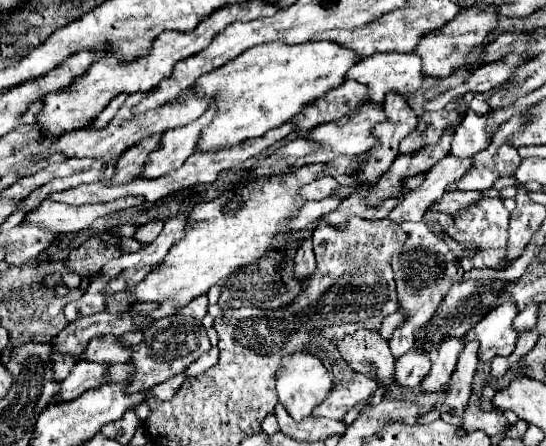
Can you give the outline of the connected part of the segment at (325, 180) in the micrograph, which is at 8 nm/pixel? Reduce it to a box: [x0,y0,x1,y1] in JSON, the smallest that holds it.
[301,175,339,199]

